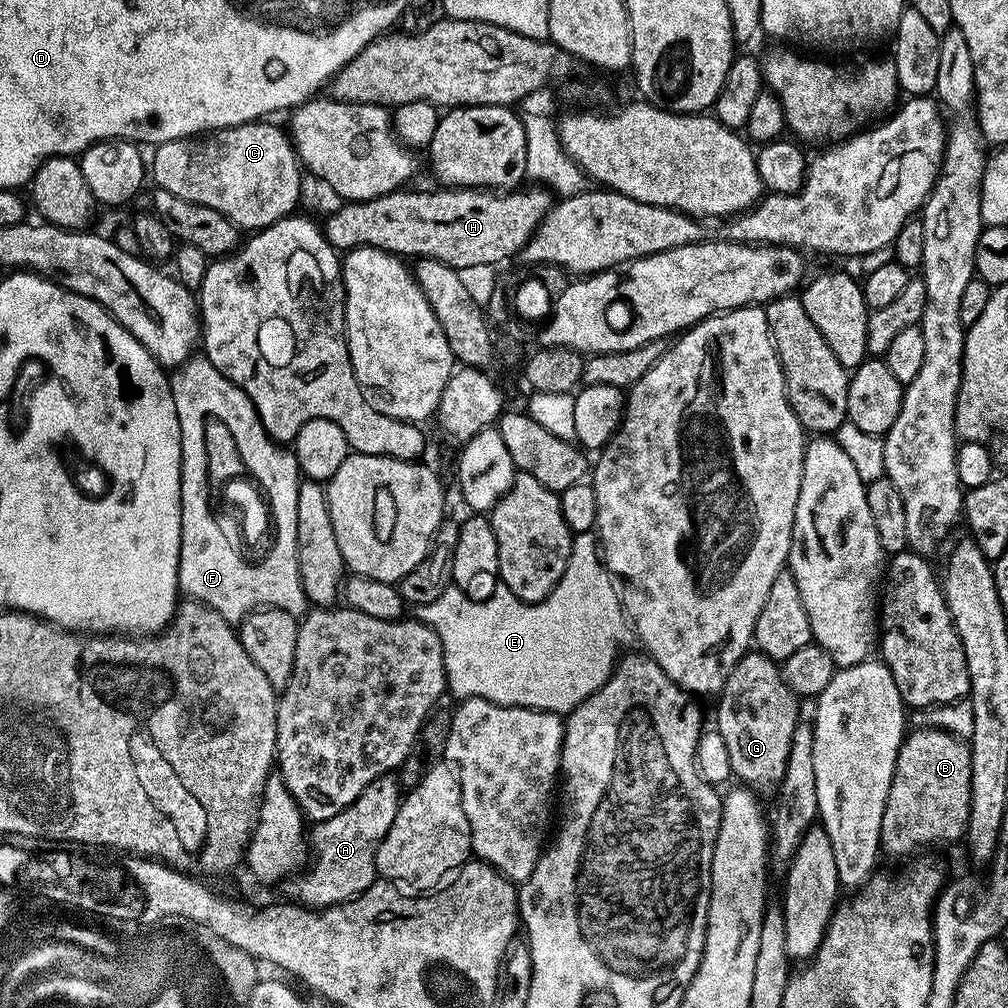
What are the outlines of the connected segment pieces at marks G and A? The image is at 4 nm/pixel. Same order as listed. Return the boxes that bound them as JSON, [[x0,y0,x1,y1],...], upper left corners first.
[[714,650,802,790],[288,774,402,910]]

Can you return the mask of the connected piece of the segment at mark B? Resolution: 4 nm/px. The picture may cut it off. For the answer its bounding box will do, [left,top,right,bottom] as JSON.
[880,726,970,858]

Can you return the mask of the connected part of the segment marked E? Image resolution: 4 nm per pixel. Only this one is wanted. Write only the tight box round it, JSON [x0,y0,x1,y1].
[418,538,630,714]

